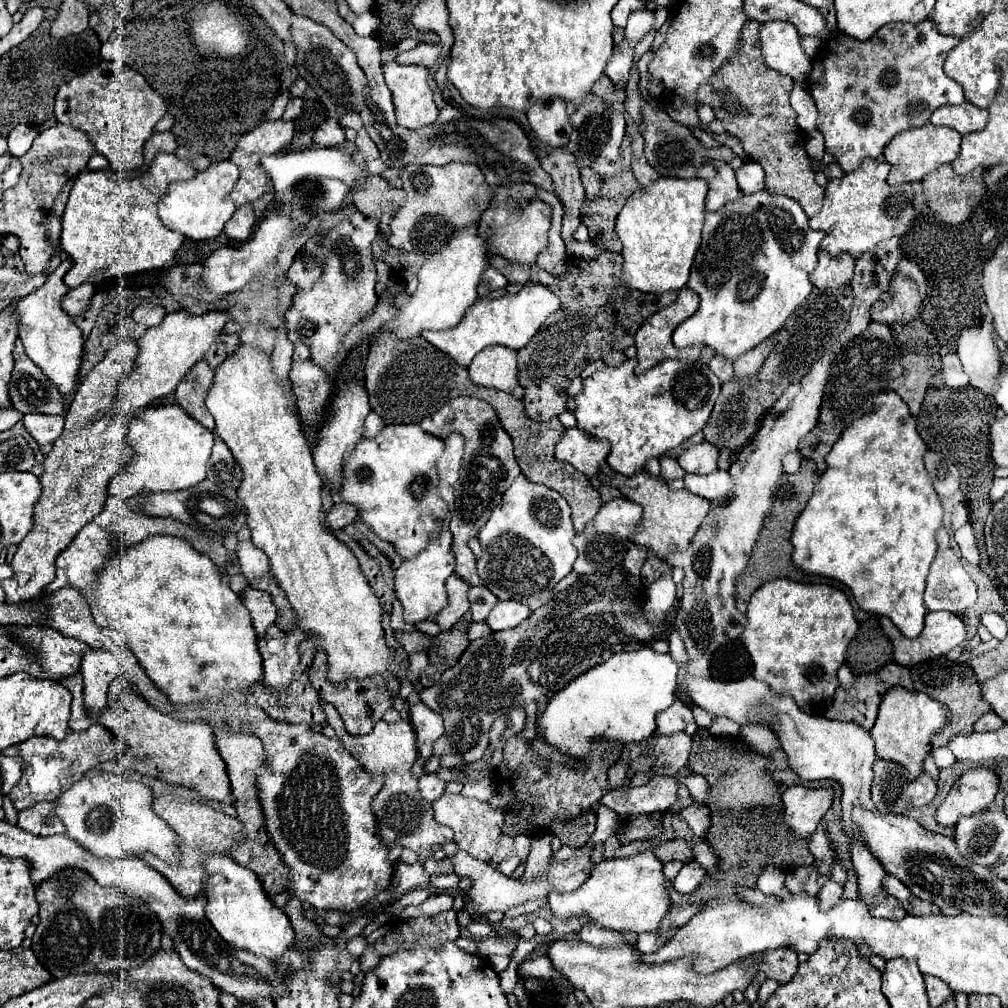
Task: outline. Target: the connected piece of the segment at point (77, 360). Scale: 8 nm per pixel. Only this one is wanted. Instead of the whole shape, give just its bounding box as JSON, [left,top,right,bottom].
[17,260,85,404]

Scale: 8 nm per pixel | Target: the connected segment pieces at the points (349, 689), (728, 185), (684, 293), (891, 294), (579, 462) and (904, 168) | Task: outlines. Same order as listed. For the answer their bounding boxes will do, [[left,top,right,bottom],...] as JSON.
[[309,650,393,734],[699,160,741,212],[635,288,699,374],[871,274,921,328],[555,428,611,478],[885,122,961,184]]

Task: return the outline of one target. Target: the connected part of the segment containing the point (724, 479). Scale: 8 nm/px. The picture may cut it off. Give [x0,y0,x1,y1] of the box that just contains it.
[685,470,733,500]

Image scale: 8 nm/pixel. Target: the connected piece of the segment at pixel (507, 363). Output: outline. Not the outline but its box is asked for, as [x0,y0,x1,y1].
[469,348,525,398]

